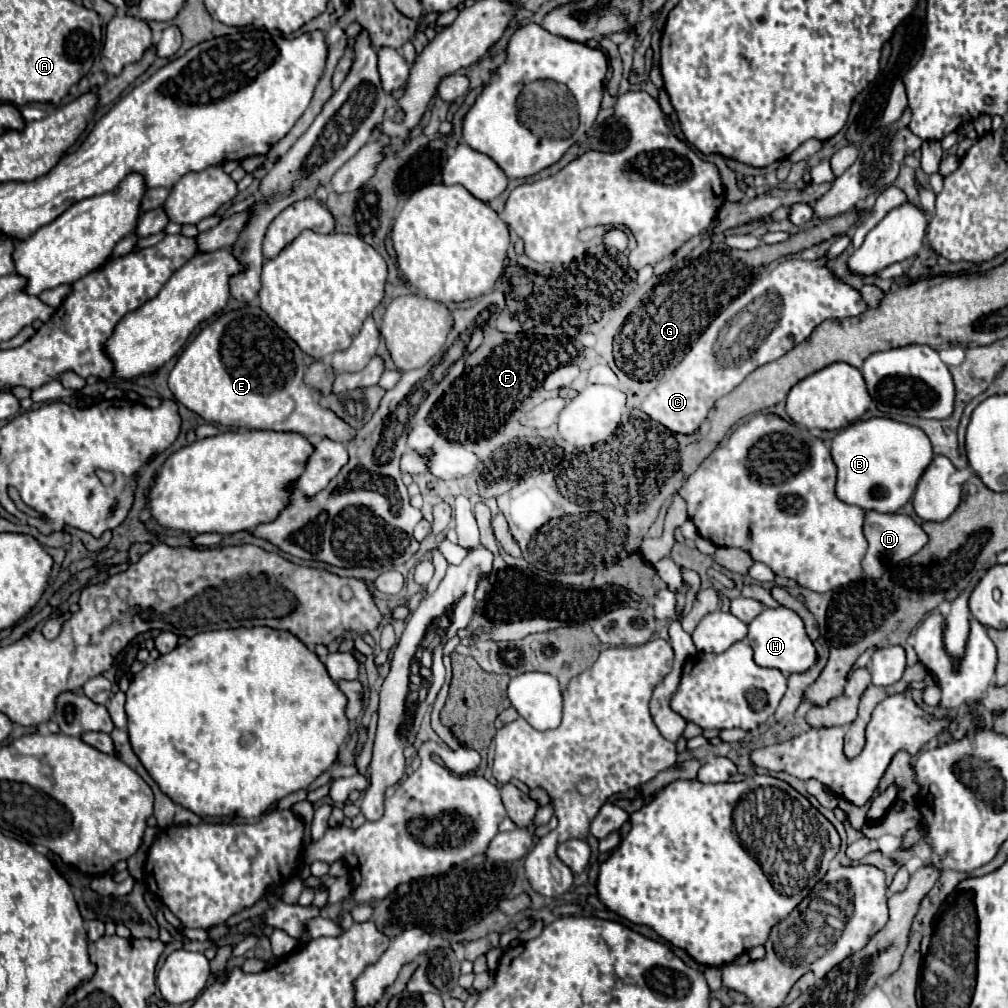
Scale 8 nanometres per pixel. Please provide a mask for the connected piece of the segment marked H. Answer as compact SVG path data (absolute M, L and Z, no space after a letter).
M786 606L764 608L748 624L746 642L754 648L756 664L764 666L764 668L778 668L782 672L794 674L794 672L808 670L816 662L816 650L814 650L814 644L804 630L804 622L800 620L800 616L794 610L790 610Z

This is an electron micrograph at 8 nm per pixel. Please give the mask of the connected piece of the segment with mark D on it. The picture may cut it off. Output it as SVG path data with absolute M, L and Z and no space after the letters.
M866 512L866 520L864 520L862 530L864 530L866 542L868 542L868 550L862 560L862 568L870 578L880 578L880 574L886 570L886 566L890 562L900 562L904 558L910 558L912 554L920 552L928 542L928 534L906 514Z

